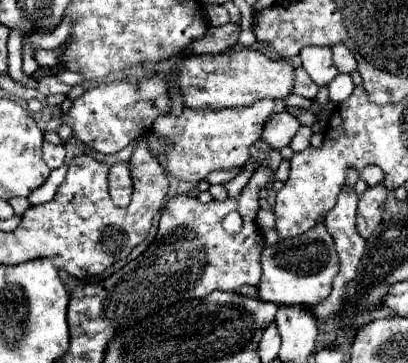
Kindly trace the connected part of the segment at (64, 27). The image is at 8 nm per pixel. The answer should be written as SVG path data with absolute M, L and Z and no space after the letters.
M64 17L58 27L50 33L33 33L30 37L25 37L25 41L30 41L36 48L54 49L67 40L70 30L71 19Z

